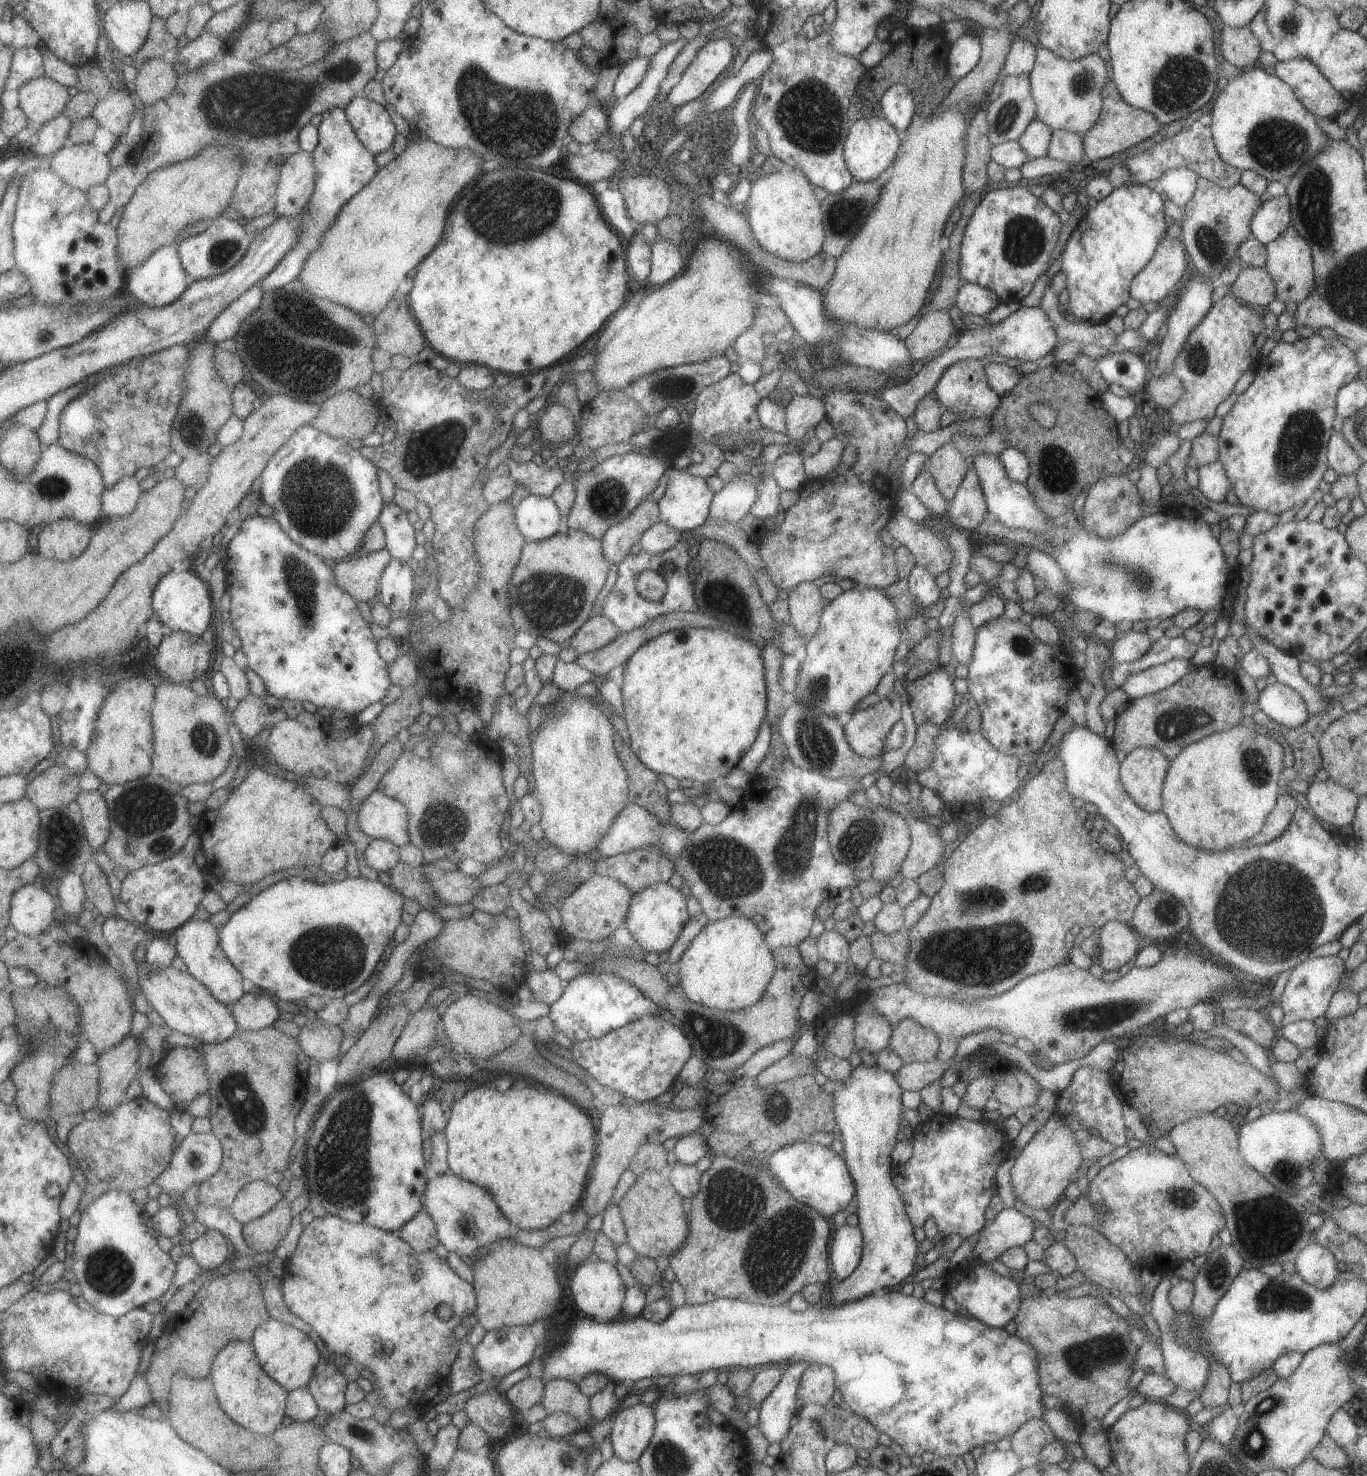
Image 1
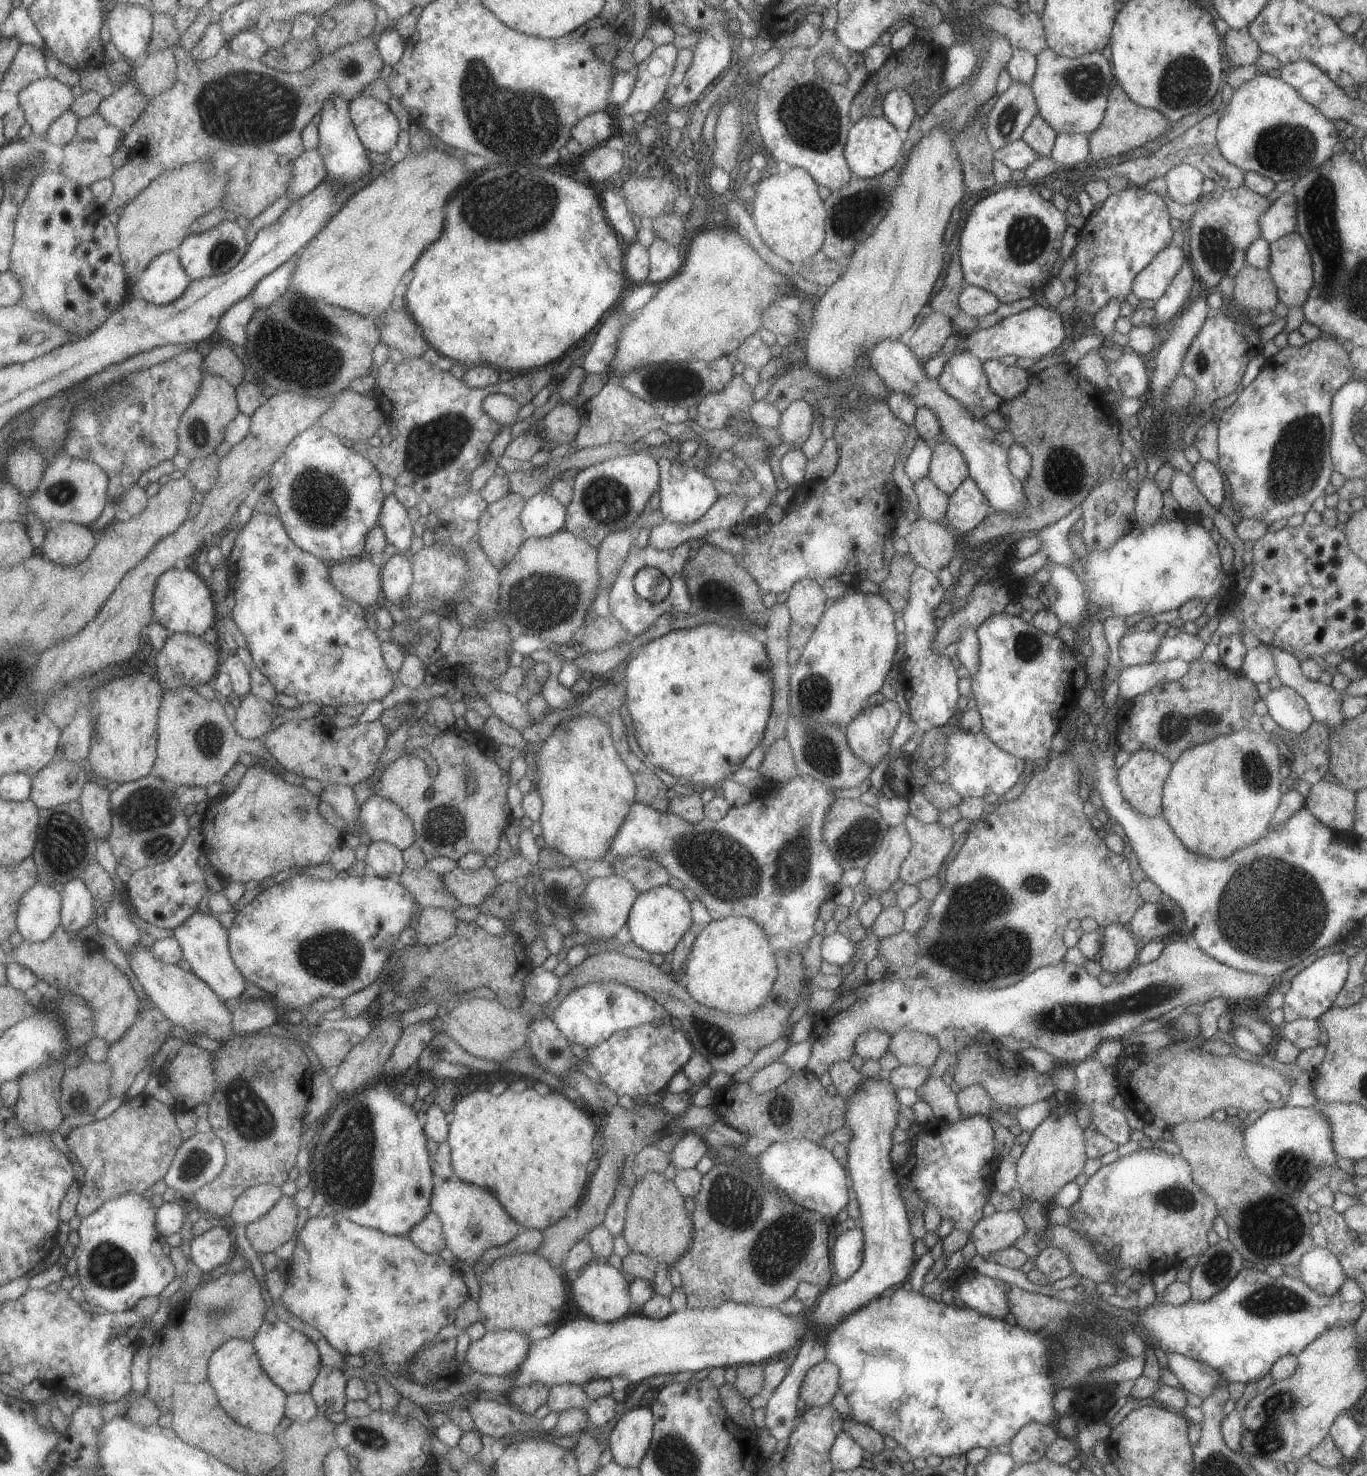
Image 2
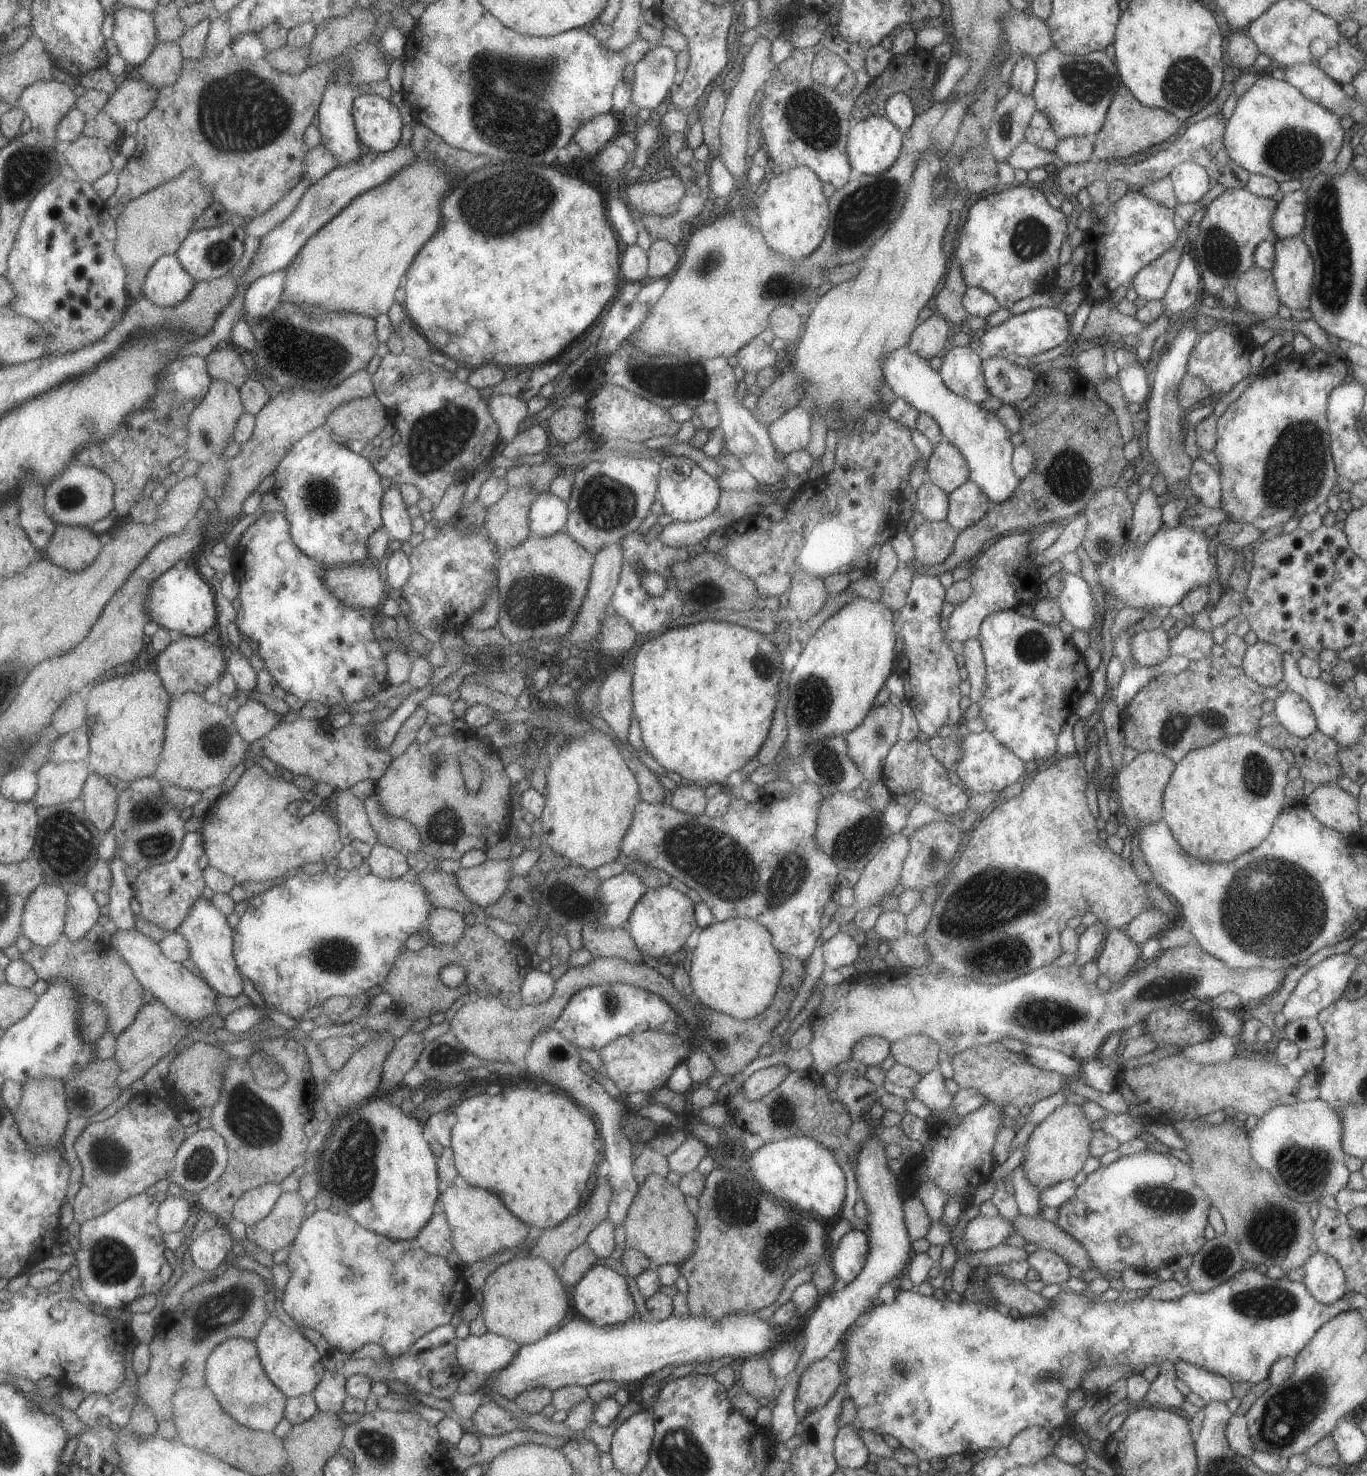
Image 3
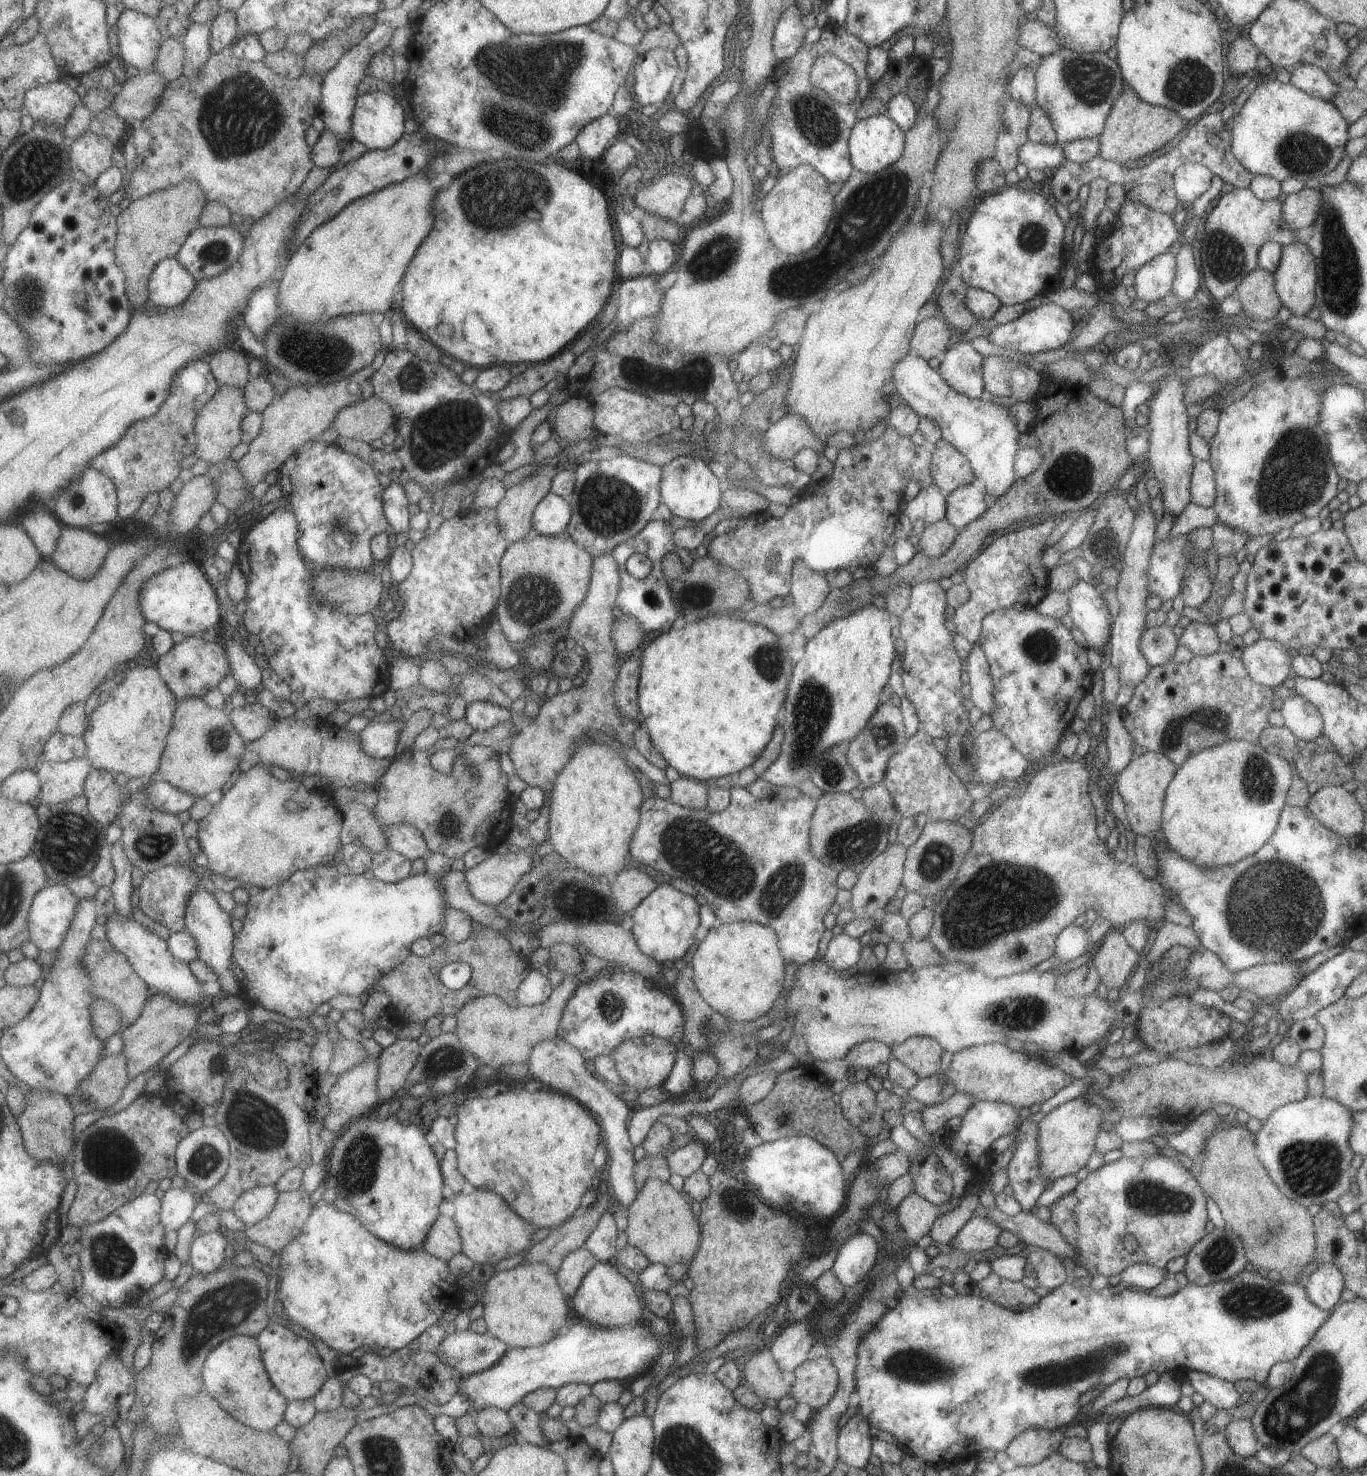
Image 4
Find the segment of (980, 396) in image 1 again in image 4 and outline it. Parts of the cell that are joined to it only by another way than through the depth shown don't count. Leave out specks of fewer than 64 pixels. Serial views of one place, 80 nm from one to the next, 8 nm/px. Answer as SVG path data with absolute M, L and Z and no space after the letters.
M954 338L943 352L937 371L955 392L972 399L982 398L986 396L982 360L969 341Z

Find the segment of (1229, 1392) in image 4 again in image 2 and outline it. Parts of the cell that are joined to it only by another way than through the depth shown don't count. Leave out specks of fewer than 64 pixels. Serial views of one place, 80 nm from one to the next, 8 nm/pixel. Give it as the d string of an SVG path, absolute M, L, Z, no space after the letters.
M1165 1352L1165 1358L1167 1358L1166 1366L1179 1382L1180 1388L1199 1399L1207 1398L1221 1380L1220 1375L1211 1366L1189 1356L1177 1352Z

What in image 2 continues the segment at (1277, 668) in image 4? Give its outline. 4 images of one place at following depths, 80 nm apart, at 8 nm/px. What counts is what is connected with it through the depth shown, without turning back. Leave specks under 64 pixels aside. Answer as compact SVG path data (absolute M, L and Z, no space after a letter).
M1262 643L1247 651L1239 672L1251 683L1267 683L1269 679L1276 677L1271 650Z

